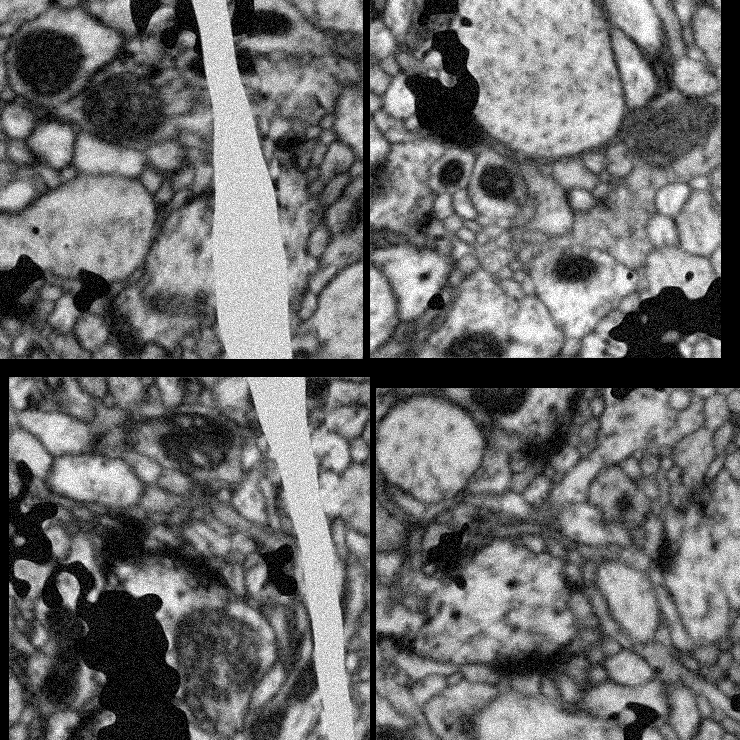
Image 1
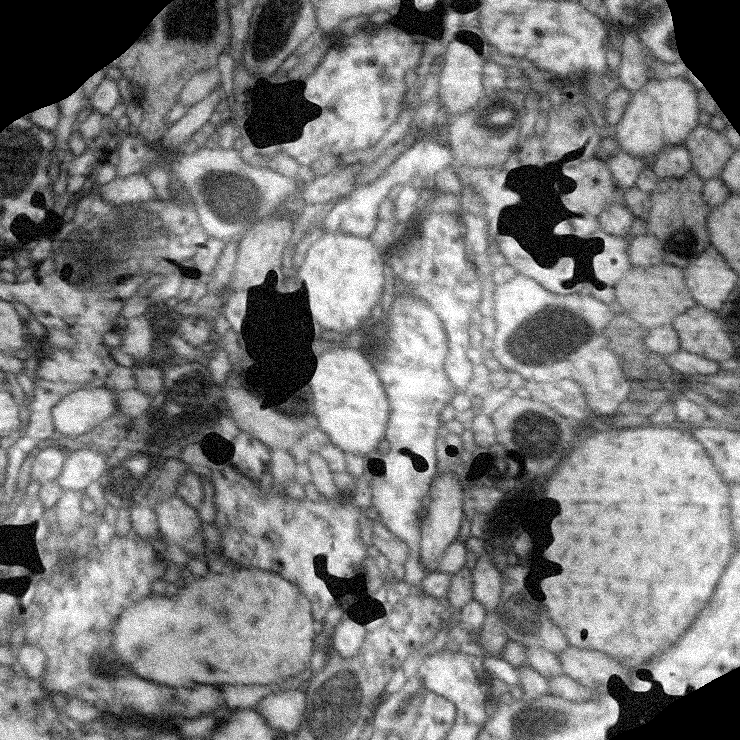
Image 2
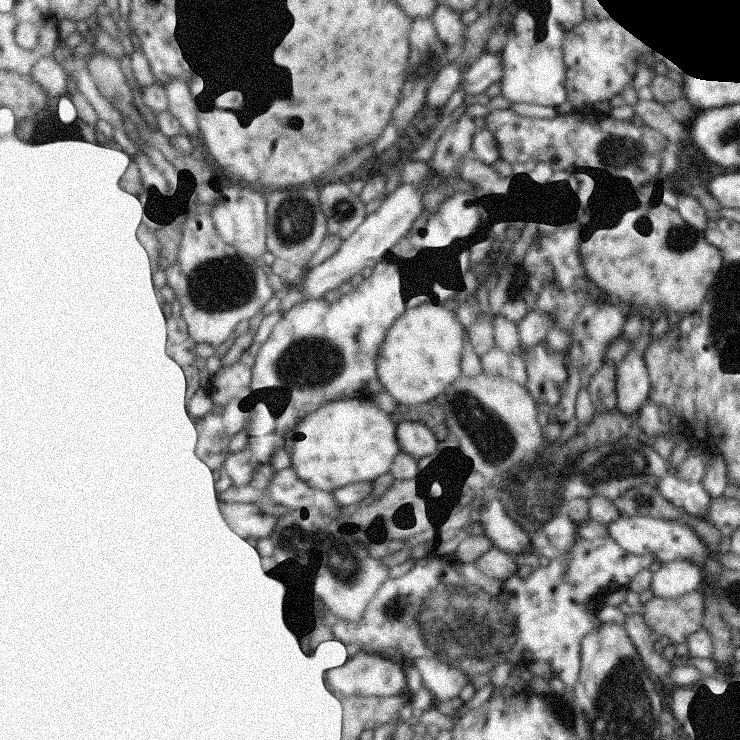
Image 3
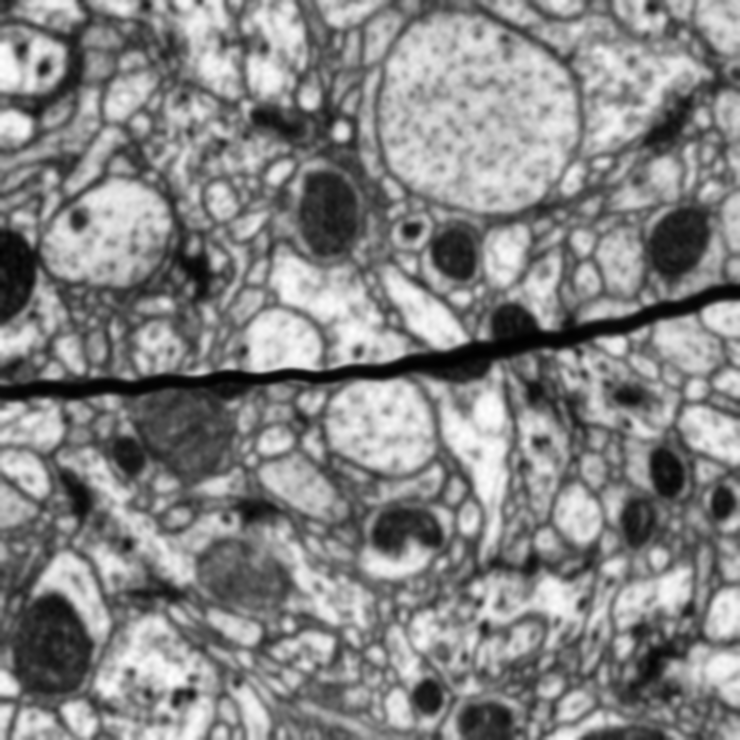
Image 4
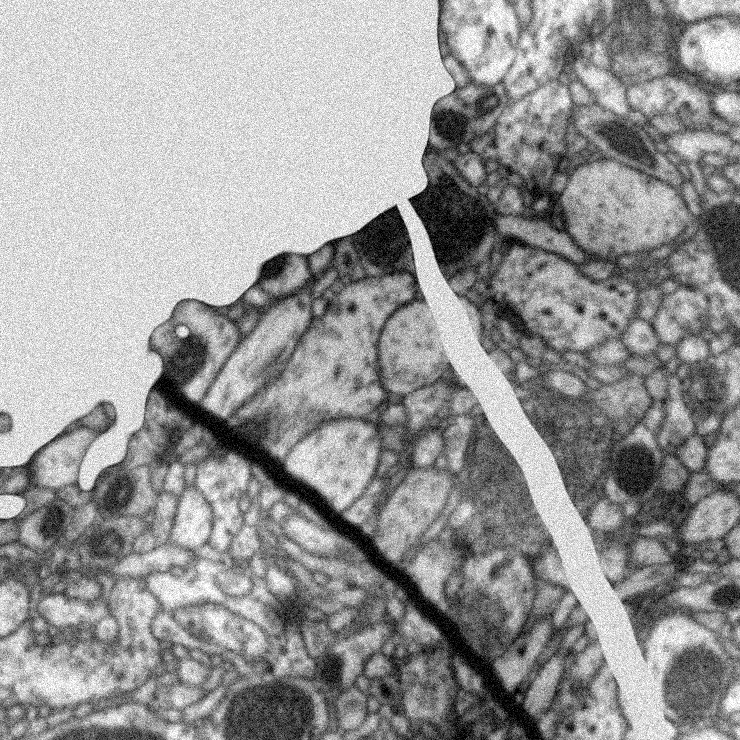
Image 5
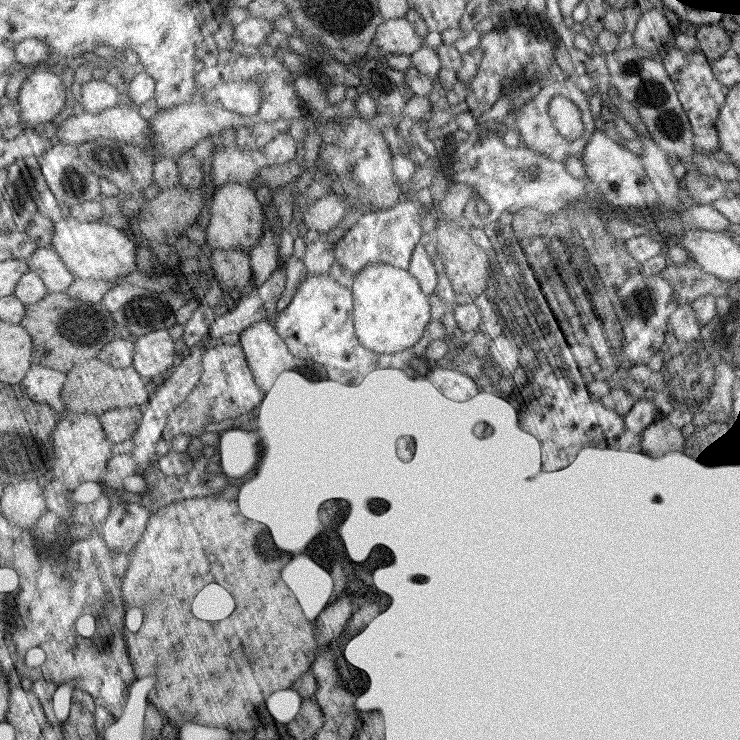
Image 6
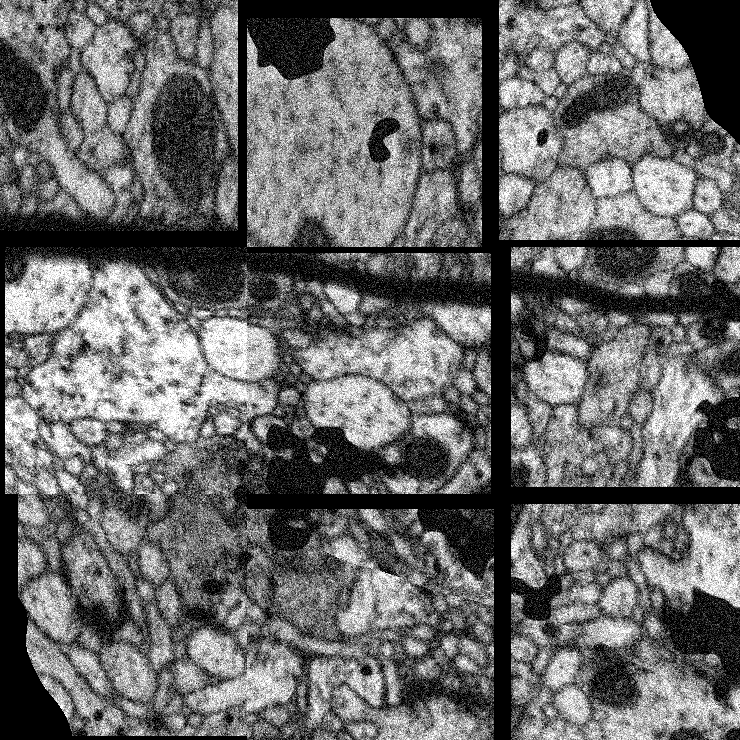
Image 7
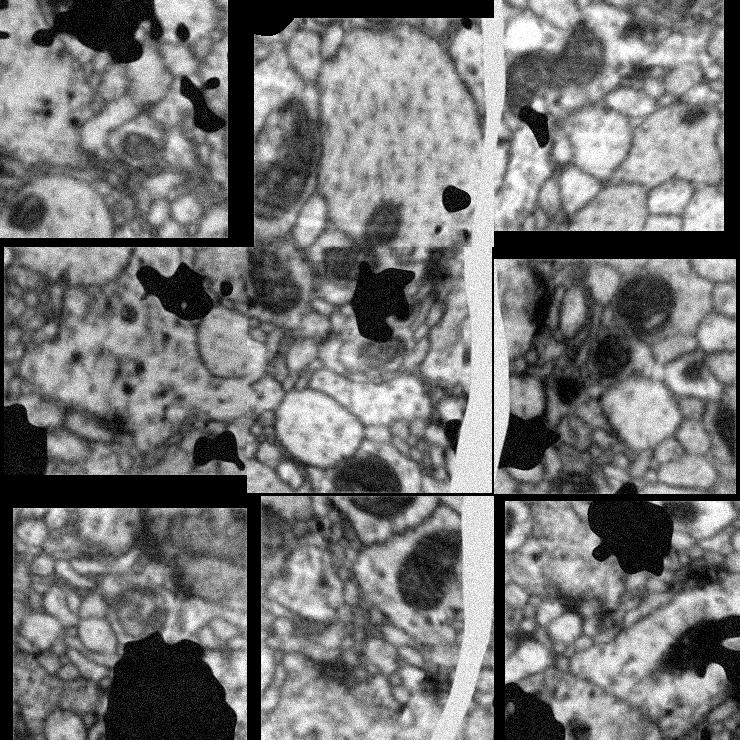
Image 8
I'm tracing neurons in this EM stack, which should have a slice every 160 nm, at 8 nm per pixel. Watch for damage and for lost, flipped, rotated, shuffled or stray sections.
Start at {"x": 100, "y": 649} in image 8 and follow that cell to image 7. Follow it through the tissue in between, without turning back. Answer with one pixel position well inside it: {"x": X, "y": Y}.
{"x": 223, "y": 655}

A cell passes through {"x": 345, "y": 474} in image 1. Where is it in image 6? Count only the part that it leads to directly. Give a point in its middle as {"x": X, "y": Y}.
{"x": 465, "y": 263}

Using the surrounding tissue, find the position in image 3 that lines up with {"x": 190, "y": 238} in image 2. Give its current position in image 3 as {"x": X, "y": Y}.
{"x": 418, "y": 582}

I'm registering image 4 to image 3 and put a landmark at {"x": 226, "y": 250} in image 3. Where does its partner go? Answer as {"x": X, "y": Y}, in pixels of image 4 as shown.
{"x": 523, "y": 292}

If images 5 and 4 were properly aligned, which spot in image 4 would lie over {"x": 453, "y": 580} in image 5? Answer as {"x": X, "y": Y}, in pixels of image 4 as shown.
{"x": 260, "y": 538}

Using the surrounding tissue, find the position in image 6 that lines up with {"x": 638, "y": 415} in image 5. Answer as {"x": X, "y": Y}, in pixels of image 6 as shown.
{"x": 628, "y": 348}

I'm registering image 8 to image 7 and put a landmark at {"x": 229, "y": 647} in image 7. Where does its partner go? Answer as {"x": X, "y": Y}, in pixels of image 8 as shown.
{"x": 112, "y": 618}

